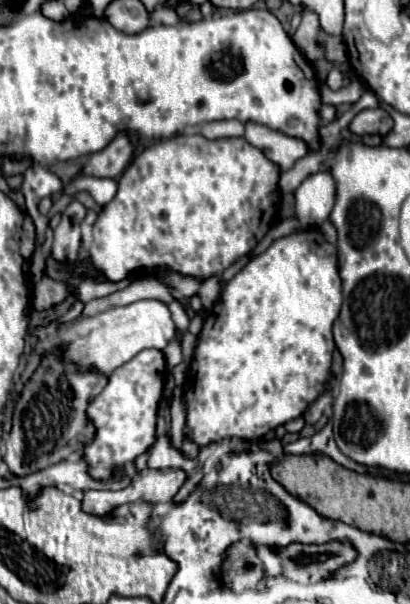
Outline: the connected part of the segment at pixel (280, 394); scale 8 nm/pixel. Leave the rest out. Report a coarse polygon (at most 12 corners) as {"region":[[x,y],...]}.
{"region":[[269,245],[205,315],[185,431],[261,439],[331,375],[337,247]]}

